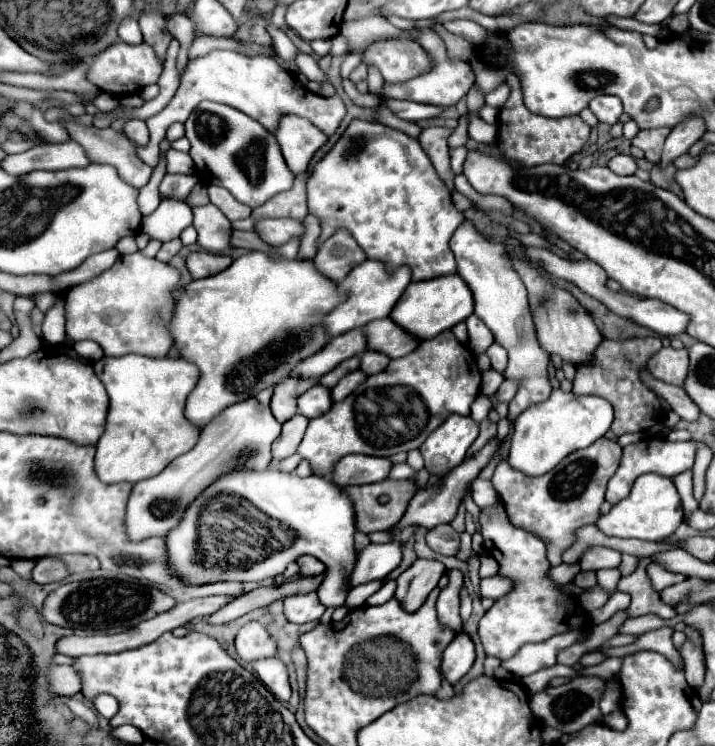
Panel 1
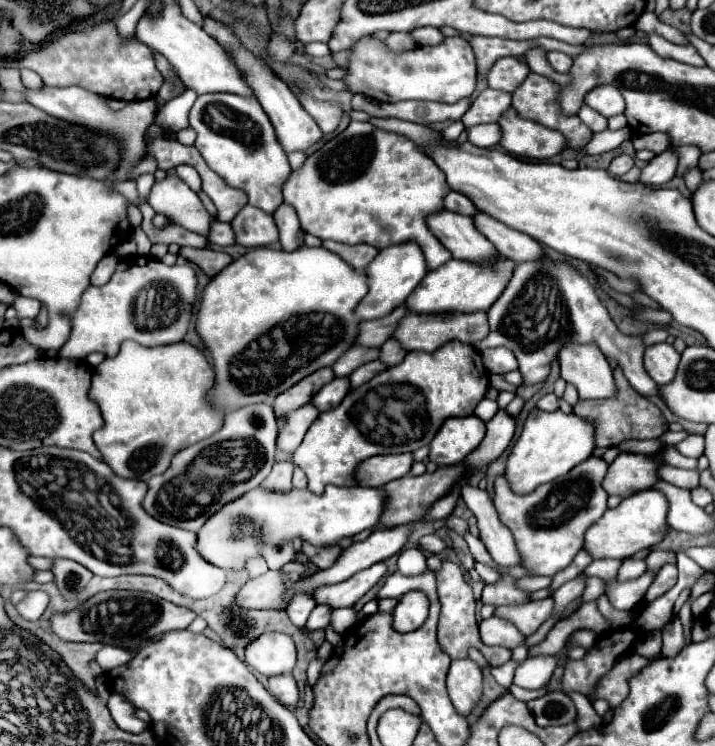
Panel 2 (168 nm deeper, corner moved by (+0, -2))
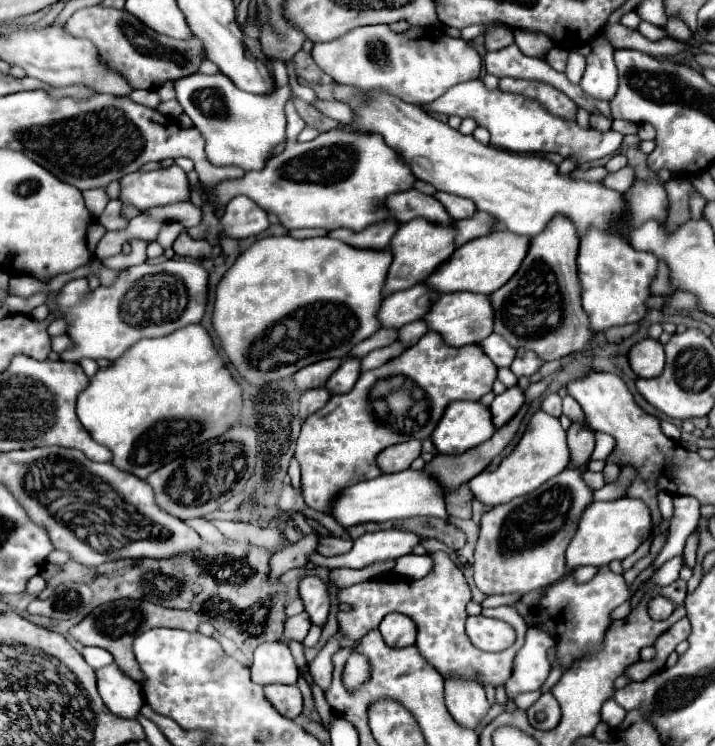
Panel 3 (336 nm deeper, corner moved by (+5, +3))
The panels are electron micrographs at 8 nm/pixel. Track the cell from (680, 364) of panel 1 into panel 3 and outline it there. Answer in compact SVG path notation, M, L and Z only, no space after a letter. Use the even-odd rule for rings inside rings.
M646 338L630 348L628 362L632 370L638 374L638 378L656 378L664 370L666 362L664 346L658 340Z

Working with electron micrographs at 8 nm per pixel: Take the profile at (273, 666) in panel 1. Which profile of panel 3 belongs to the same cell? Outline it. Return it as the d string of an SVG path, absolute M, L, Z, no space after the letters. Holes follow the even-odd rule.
M270 684L264 686L266 698L274 704L274 708L286 716L286 718L296 718L302 712L302 694L298 686L282 686L282 684Z

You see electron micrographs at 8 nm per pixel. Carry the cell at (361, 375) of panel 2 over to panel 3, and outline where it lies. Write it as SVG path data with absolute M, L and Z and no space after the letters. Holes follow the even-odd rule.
M394 342L390 346L384 346L384 348L378 348L370 354L366 354L362 360L360 360L360 372L366 372L366 370L372 370L372 368L378 368L382 364L386 364L388 360L396 358L398 354L402 354L406 350L406 346L402 346L400 342Z

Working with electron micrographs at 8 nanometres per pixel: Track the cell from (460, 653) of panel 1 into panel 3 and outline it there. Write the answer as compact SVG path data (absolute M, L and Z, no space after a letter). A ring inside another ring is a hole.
M450 678L446 680L446 708L460 726L476 728L490 704L478 682L470 682L470 678Z

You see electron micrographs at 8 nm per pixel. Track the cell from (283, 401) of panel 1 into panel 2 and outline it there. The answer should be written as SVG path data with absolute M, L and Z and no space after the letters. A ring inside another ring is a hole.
M323 367L315 373L311 373L307 379L301 379L297 385L293 385L291 389L283 391L281 395L277 395L275 403L273 403L273 409L275 409L275 415L287 415L303 405L307 405L313 395L333 379L333 369L331 367Z

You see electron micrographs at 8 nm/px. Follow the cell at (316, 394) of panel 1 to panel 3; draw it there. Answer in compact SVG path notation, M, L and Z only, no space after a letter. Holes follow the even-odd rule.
M346 358L342 362L342 366L328 378L326 388L330 390L330 394L342 394L342 392L350 392L352 386L356 384L360 376L360 360L356 358Z

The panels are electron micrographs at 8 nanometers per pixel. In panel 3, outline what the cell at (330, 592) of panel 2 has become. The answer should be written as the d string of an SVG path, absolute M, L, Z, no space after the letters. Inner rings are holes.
M314 574L304 576L300 580L298 592L300 592L300 598L304 602L306 612L310 614L312 624L324 626L324 620L328 618L328 612L330 612L330 590L332 590L330 582L322 580Z

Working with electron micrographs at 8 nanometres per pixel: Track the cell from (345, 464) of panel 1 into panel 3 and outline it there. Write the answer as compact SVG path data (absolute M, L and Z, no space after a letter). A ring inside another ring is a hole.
M420 440L394 444L394 446L382 450L376 456L376 464L378 464L378 468L382 472L402 472L402 470L408 470L412 460L416 460L420 456L420 448L422 448Z

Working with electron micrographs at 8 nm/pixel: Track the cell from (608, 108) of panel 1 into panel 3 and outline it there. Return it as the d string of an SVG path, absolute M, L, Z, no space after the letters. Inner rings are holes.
M604 34L592 38L590 46L592 52L586 58L586 72L580 80L580 86L588 96L610 102L618 90L618 72L612 58L614 48Z

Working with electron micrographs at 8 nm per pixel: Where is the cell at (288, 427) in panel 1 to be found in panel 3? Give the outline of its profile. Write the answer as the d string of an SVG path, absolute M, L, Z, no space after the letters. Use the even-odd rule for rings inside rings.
M314 388L314 390L306 390L300 396L300 408L298 408L298 416L300 420L306 420L310 414L314 414L316 410L320 410L326 402L328 402L330 394L326 392L326 388Z

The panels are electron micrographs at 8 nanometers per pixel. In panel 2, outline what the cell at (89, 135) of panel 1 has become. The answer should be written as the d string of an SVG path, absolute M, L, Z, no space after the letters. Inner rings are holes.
M43 85L41 89L25 89L23 99L35 107L47 111L49 115L55 115L57 119L71 119L71 123L83 123L85 127L115 135L123 145L123 163L115 173L115 177L121 181L125 181L127 173L139 163L139 159L143 155L143 133L155 121L155 115L157 115L157 101L155 99L131 101L131 103L127 103L125 109L113 111L107 107L105 97L95 95L91 91L85 91L83 87L61 87L59 89L59 87Z

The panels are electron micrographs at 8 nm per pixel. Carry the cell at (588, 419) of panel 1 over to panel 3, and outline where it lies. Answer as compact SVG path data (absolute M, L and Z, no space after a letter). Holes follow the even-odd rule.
M536 410L520 442L500 462L500 466L494 472L482 472L480 476L474 476L468 482L468 486L480 502L484 502L486 506L498 506L510 502L516 496L534 492L538 486L542 486L542 482L560 474L568 464L570 464L570 448L566 446L566 430L560 426L560 420L554 418L552 414Z

